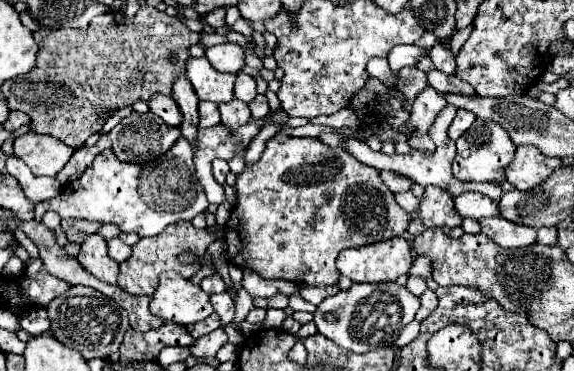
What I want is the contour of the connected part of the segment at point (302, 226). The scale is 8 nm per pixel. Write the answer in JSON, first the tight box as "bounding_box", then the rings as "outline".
{"bounding_box":[225,134,411,286],"outline":[[[277,134],[275,138],[271,138],[267,142],[267,148],[265,148],[261,160],[253,166],[247,166],[243,170],[243,174],[237,176],[235,188],[237,188],[237,206],[233,208],[231,218],[227,220],[227,226],[225,226],[225,244],[227,244],[225,258],[233,264],[237,264],[237,260],[239,260],[241,268],[255,270],[257,274],[261,274],[265,278],[285,278],[285,280],[305,284],[305,286],[337,284],[339,282],[339,270],[335,266],[335,260],[337,260],[341,250],[353,248],[353,246],[365,246],[365,244],[373,244],[373,242],[383,242],[383,240],[401,236],[411,222],[411,216],[395,202],[393,192],[379,178],[379,170],[369,168],[369,166],[361,164],[359,160],[353,160],[353,156],[349,152],[345,152],[343,148],[331,148],[331,146],[327,146],[327,144],[323,144],[321,140],[315,140],[315,138],[295,138],[295,136],[287,136],[287,134]]]}

